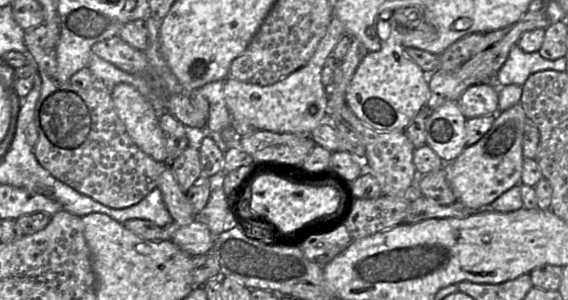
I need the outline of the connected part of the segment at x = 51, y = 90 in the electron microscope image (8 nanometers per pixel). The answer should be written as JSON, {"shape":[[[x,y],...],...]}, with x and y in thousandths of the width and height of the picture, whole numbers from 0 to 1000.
{"shape":[[[79,240],[69,247],[74,270],[72,307],[58,397],[67,467],[58,510],[77,563],[136,640],[202,697],[241,680],[278,620],[278,593],[294,543],[273,537],[239,487],[208,390],[194,290],[165,247],[157,287],[143,293],[134,293],[121,267],[107,273],[88,260]]]}

